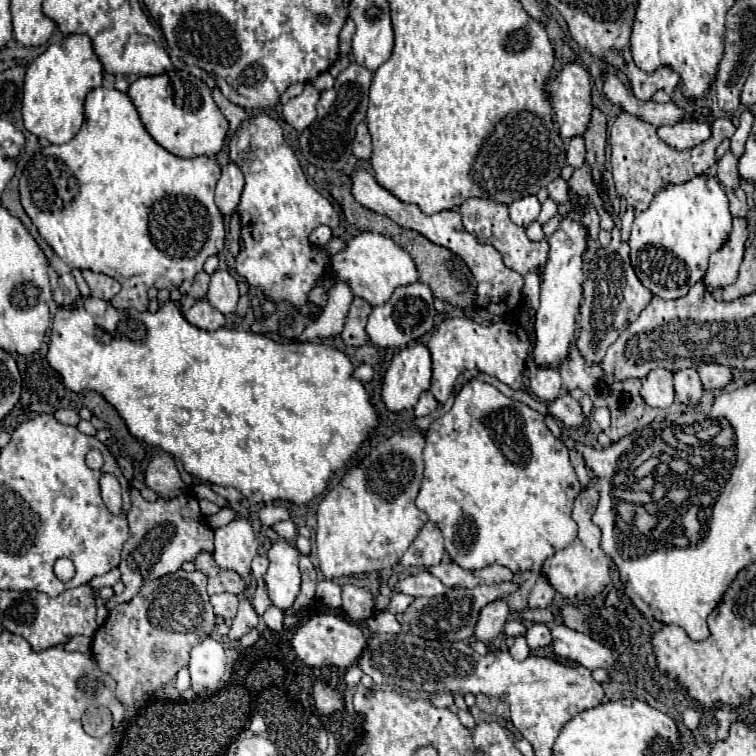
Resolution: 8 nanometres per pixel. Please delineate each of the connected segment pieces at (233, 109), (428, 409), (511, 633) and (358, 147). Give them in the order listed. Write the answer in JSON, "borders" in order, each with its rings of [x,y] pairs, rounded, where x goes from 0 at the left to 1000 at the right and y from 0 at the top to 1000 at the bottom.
{"borders":[[[[283,118],[280,123],[283,123],[283,134],[286,134],[286,139],[291,142],[294,152],[304,160],[304,176],[312,176],[312,173],[320,168],[320,163],[328,160],[333,152],[331,152],[328,147],[323,147],[320,142],[304,136],[304,134],[291,123],[291,118]]],[[[561,517],[548,538],[548,546],[550,546],[550,552],[561,552],[561,549],[569,549],[577,538],[579,538],[579,530],[574,528],[574,522],[569,517]]],[[[677,819],[677,821],[672,821],[672,824],[667,827],[667,837],[669,837],[672,843],[685,843],[685,840],[693,840],[693,837],[696,837],[696,829],[693,829],[690,821]]],[[[476,163],[471,168],[471,181],[466,187],[466,202],[474,210],[489,210],[492,205],[492,189],[489,189],[489,176],[487,176],[484,163]]]]}

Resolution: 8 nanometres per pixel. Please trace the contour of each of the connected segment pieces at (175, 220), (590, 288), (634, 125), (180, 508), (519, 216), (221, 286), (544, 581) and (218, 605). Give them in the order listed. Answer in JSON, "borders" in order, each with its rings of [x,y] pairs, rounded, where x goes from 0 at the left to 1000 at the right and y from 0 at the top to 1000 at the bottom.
{"borders":[[[[127,115],[116,123],[114,136],[111,136],[111,152],[114,160],[108,165],[108,171],[103,173],[103,179],[85,189],[85,192],[61,192],[58,197],[53,197],[34,218],[29,234],[26,234],[26,263],[29,263],[29,274],[34,279],[34,284],[42,290],[42,295],[48,298],[53,313],[71,329],[71,335],[93,353],[98,356],[119,356],[127,361],[140,361],[146,366],[151,366],[153,372],[159,372],[161,385],[151,393],[151,403],[156,409],[183,409],[183,411],[193,411],[196,409],[196,382],[201,377],[206,377],[212,369],[217,372],[214,377],[220,380],[235,380],[243,369],[254,372],[259,361],[267,358],[270,345],[278,337],[286,337],[296,329],[296,287],[291,282],[291,276],[283,269],[283,245],[291,234],[291,221],[286,216],[286,210],[280,208],[254,208],[254,210],[241,210],[233,208],[228,202],[222,202],[217,194],[212,194],[190,171],[185,152],[180,147],[180,142],[175,139],[172,128],[167,123],[159,123],[156,118],[143,118],[143,115]]],[[[817,298],[810,303],[810,319],[804,327],[794,327],[775,348],[775,372],[772,372],[772,398],[767,406],[767,419],[765,419],[765,464],[770,475],[778,483],[796,480],[804,459],[817,448],[817,443],[831,433],[857,403],[862,396],[862,388],[847,377],[841,361],[836,361],[833,351],[833,327],[831,321],[820,319],[820,303]]],[[[820,149],[807,168],[808,218],[812,226],[812,245],[815,255],[825,261],[841,279],[857,276],[862,263],[870,253],[876,253],[884,245],[902,245],[913,239],[921,231],[929,231],[934,224],[939,224],[944,213],[947,194],[960,184],[968,181],[971,168],[967,159],[948,157],[940,163],[942,181],[929,189],[926,194],[915,194],[907,200],[894,200],[886,194],[876,194],[876,187],[868,181],[868,168],[847,160],[844,155],[836,155],[833,149]]],[[[175,647],[175,673],[169,676],[169,694],[172,713],[164,718],[161,742],[156,747],[167,779],[161,787],[151,787],[140,795],[143,808],[148,808],[159,798],[172,795],[185,782],[190,769],[233,758],[243,742],[257,742],[270,729],[280,731],[283,702],[275,689],[270,689],[262,660],[257,655],[241,652],[230,660],[209,660],[204,665],[196,665],[180,647]]],[[[709,258],[690,261],[675,271],[675,290],[688,300],[698,300],[704,292],[709,292],[712,282],[714,282],[714,266],[709,263]]],[[[286,358],[280,364],[278,372],[278,382],[275,382],[275,398],[280,406],[286,406],[291,414],[302,417],[307,411],[312,411],[312,401],[315,401],[315,374],[312,369],[302,361],[302,358]]],[[[714,758],[714,761],[712,761],[712,769],[709,769],[709,774],[704,776],[704,784],[701,784],[701,790],[698,790],[698,803],[725,803],[725,800],[730,798],[733,787],[735,787],[735,782],[733,782],[733,776],[728,774],[725,763],[722,763],[720,758]]],[[[291,784],[291,787],[280,787],[278,798],[283,803],[283,813],[296,816],[296,821],[307,821],[307,816],[312,813],[315,806],[315,790],[307,784]]]]}

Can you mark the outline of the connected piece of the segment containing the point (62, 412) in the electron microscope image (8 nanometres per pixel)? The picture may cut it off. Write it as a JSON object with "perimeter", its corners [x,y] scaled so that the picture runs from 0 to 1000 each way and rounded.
{"perimeter":[[[77,541],[71,546],[71,552],[82,560],[82,562],[103,562],[106,560],[106,549],[95,541]]]}

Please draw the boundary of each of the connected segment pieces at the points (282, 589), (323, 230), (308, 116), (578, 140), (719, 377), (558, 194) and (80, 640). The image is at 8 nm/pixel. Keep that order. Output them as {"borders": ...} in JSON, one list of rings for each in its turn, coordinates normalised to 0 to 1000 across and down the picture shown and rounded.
{"borders":[[[[370,713],[357,718],[352,737],[357,747],[349,761],[349,769],[354,774],[357,792],[368,806],[378,808],[386,803],[397,779],[397,755],[394,755],[397,729],[386,718]]],[[[423,298],[421,303],[415,303],[415,306],[410,308],[410,321],[421,327],[421,324],[429,324],[437,313],[439,313],[439,303],[431,300],[431,298]]],[[[407,110],[402,120],[394,128],[386,128],[376,142],[373,152],[384,168],[392,173],[402,173],[415,157],[418,157],[418,136],[423,131],[423,123]]],[[[767,179],[757,181],[751,189],[751,200],[749,200],[749,210],[757,221],[770,221],[772,216],[772,184]]],[[[929,480],[923,485],[923,496],[926,496],[931,515],[955,515],[958,509],[968,504],[966,485],[950,483],[950,480]]],[[[738,234],[738,237],[733,237],[725,247],[725,255],[728,255],[728,261],[735,266],[735,269],[749,269],[751,266],[751,242],[743,237],[743,234]]],[[[95,843],[95,848],[90,848],[85,856],[90,858],[90,861],[111,861],[111,864],[116,864],[119,861],[119,851],[122,851],[122,845],[119,843]]]]}

